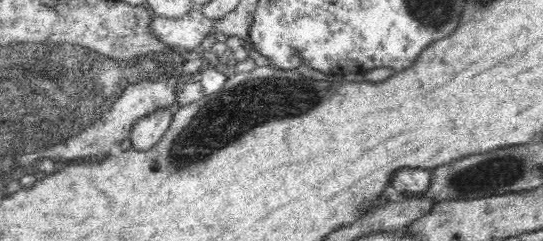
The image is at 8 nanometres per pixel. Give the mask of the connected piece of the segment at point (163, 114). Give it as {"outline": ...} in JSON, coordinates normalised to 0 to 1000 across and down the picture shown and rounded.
{"outline":[[[311,444],[291,448],[287,465],[260,485],[241,535],[236,593],[254,627],[269,627],[284,610],[309,544],[317,485]]]}

